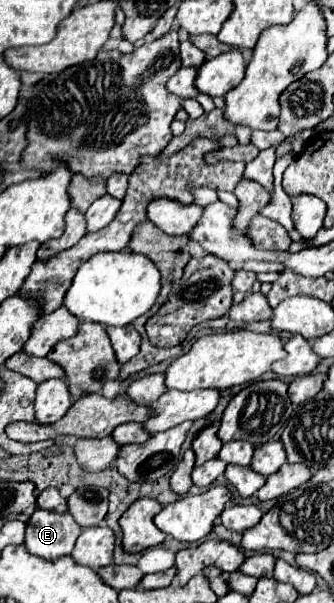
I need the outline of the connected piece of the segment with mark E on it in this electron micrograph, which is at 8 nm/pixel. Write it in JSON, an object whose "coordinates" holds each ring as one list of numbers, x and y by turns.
{"coordinates":[[37,509,27,521,25,547,29,549,29,553,45,561,55,561,59,557,71,555,79,533,81,527,67,511,53,513]]}

